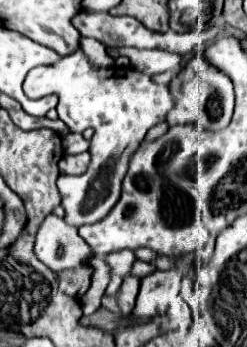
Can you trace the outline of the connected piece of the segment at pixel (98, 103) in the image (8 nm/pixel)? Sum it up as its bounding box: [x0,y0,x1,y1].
[24,49,174,227]

